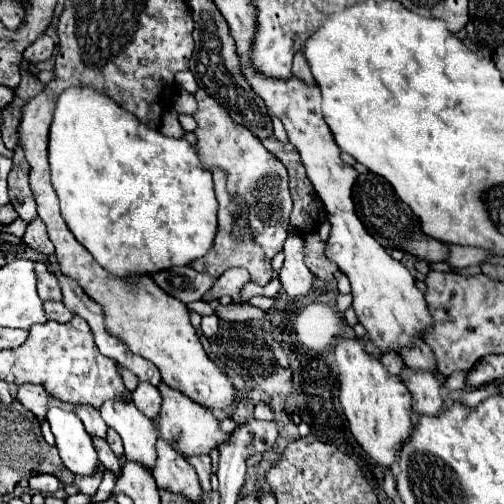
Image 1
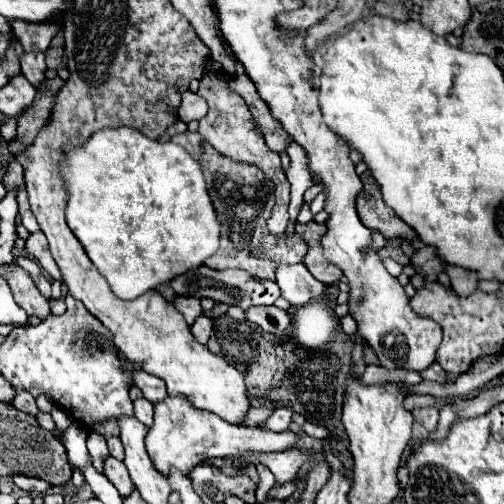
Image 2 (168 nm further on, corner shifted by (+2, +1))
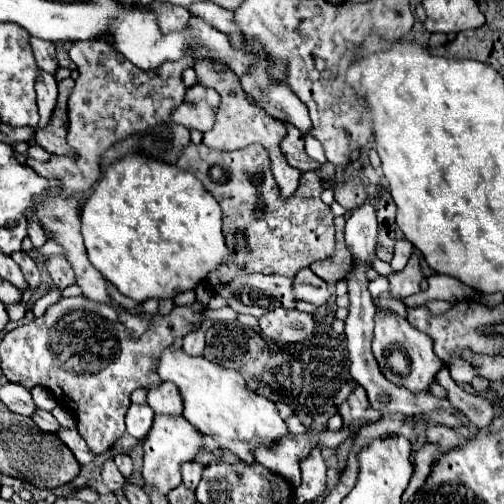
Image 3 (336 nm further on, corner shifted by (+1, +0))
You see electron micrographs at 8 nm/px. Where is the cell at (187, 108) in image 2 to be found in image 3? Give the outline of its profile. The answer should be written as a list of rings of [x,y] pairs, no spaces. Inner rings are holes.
[[[195,84],[187,88],[183,102],[177,108],[173,108],[171,120],[189,130],[207,132],[213,128],[219,104],[221,104],[221,98],[213,88]]]

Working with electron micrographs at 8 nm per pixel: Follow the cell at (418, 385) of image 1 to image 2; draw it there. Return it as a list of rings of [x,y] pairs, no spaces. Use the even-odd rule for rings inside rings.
[[[434,407],[414,409],[412,415],[414,415],[414,421],[418,421],[418,423],[420,423],[422,427],[426,427],[428,431],[434,431],[434,429],[436,429],[436,423],[438,423],[438,409],[434,409]]]

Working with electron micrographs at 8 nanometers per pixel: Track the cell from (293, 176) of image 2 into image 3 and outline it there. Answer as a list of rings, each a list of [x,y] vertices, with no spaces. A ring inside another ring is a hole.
[[[305,134],[305,152],[313,158],[313,160],[317,160],[317,162],[321,162],[321,164],[325,164],[327,162],[327,158],[325,158],[325,154],[323,154],[323,146],[317,142],[317,138],[313,138],[311,134]]]

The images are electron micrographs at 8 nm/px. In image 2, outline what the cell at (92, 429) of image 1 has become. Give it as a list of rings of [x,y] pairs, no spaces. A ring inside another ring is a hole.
[[[90,431],[88,435],[88,451],[94,459],[94,467],[98,467],[102,471],[104,459],[108,457],[108,447],[106,447],[106,439],[98,433],[98,431]]]

